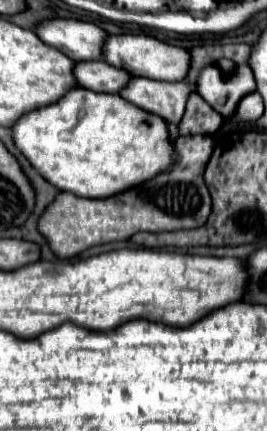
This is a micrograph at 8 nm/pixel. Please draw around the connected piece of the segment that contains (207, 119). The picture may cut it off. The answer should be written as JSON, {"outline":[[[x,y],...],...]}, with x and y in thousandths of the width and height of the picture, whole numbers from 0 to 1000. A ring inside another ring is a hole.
{"outline":[[[719,213],[697,241],[697,265],[667,288],[667,311],[794,316],[824,302],[824,292],[831,292],[831,269],[809,255],[794,255],[734,213]]]}

